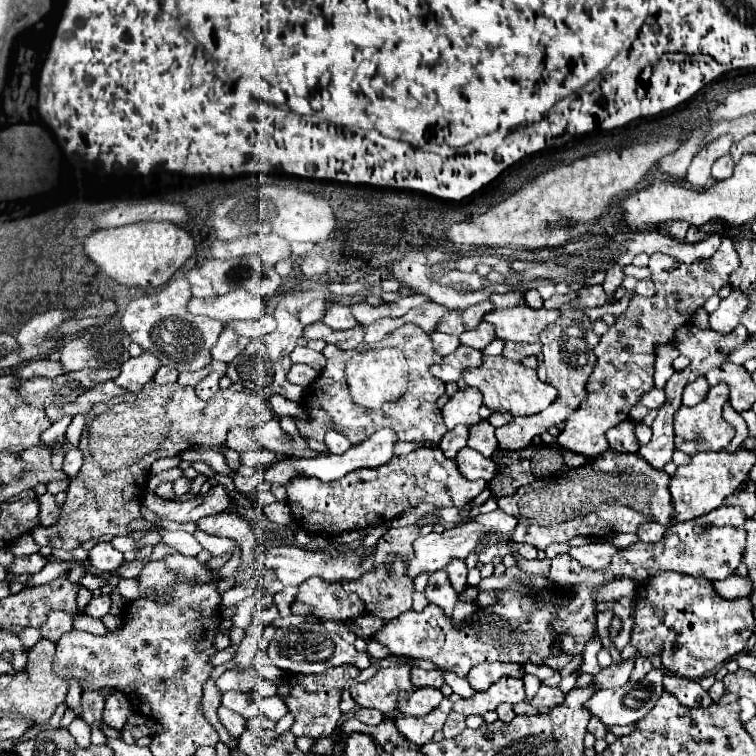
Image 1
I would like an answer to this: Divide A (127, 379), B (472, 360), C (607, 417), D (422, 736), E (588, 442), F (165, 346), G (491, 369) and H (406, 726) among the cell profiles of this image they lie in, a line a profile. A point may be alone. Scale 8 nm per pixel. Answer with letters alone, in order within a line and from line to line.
A
B
C E
D H
F
G

